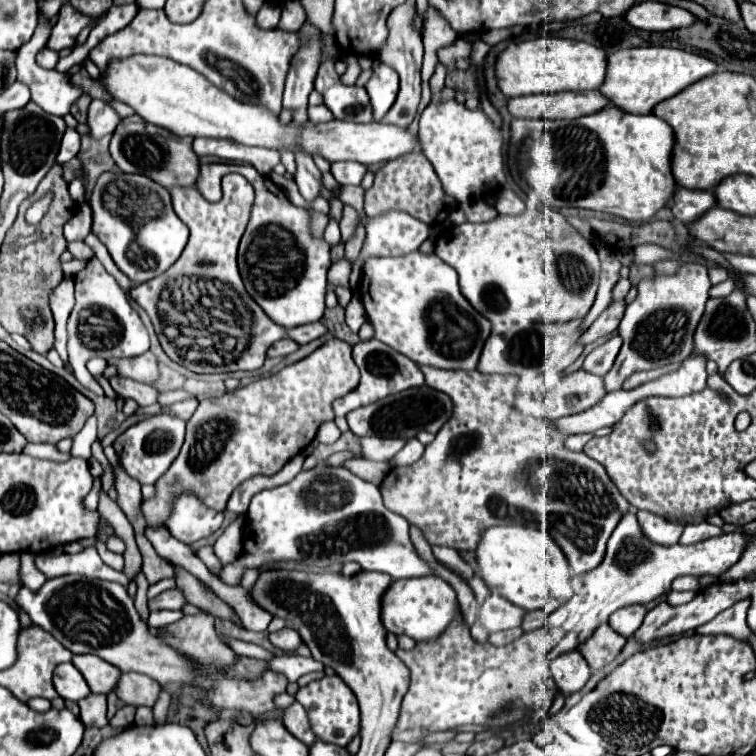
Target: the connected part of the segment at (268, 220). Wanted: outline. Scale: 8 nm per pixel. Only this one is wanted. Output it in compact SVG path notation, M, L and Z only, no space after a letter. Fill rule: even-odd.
M201 164L195 188L205 200L219 202L221 178L229 172L243 174L255 188L251 220L239 244L239 272L249 296L285 330L321 320L325 310L327 270L331 266L331 246L325 240L311 236L307 210L293 206L283 190L277 188L269 176L259 174L251 164Z

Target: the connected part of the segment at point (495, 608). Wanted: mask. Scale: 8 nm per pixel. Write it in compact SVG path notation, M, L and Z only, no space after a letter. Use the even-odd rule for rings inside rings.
M491 594L481 606L479 606L479 622L489 630L489 632L497 632L497 630L509 630L509 628L517 628L521 626L521 620L525 616L525 610L507 602L505 598Z

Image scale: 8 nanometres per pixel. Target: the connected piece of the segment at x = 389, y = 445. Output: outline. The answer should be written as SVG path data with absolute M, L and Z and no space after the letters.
M371 436L371 438L361 438L361 454L367 460L379 460L379 462L387 462L395 456L395 452L399 452L405 446L407 440L383 440L379 436Z

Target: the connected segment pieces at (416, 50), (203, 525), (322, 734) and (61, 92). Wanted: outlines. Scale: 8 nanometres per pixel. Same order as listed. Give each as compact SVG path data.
M405 2L399 8L395 8L389 18L387 18L387 28L389 28L389 36L387 42L379 48L379 54L375 54L373 58L379 62L389 64L391 68L397 70L399 78L401 78L401 88L397 94L395 104L389 108L389 112L381 118L381 124L393 124L399 128L409 128L409 124L413 122L415 114L417 114L417 106L419 106L419 96L421 96L421 62L423 62L423 42L421 36L413 30L413 18L411 18L411 6Z
M185 492L171 504L171 514L165 520L169 534L185 544L193 544L201 538L211 536L223 524L223 512L207 508L199 496Z
M323 676L299 688L295 700L307 710L307 718L315 736L323 742L347 746L359 734L359 706L351 688L339 676Z
M39 16L39 18L41 18L41 20L39 20L39 26L37 26L33 38L19 48L19 56L17 56L17 62L15 62L15 64L17 64L17 80L29 86L29 90L31 90L31 100L33 100L35 104L39 104L45 112L55 114L55 116L65 116L65 114L69 114L71 104L73 104L83 92L81 92L81 88L77 88L77 86L71 84L71 76L68 73L47 70L37 66L35 57L40 50L46 47L47 40L51 34L51 28L47 28L47 18L43 18L43 16Z

